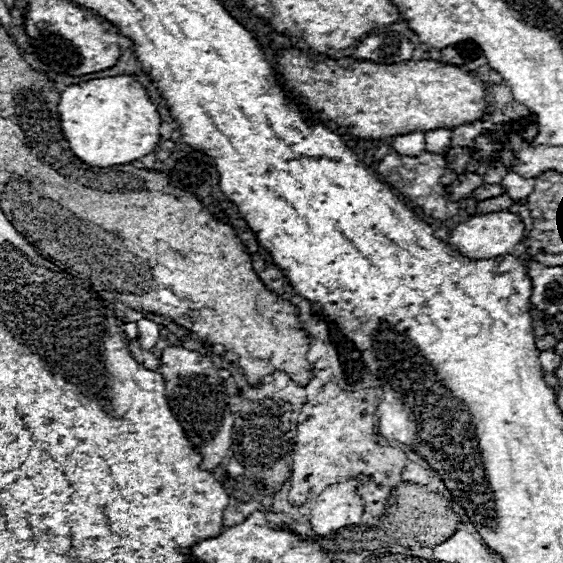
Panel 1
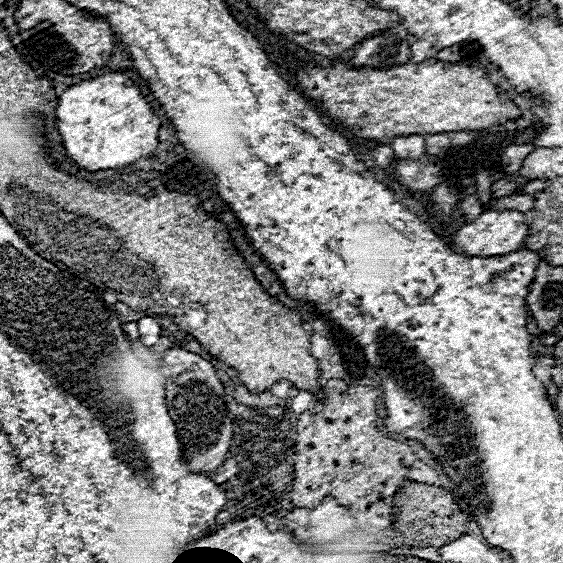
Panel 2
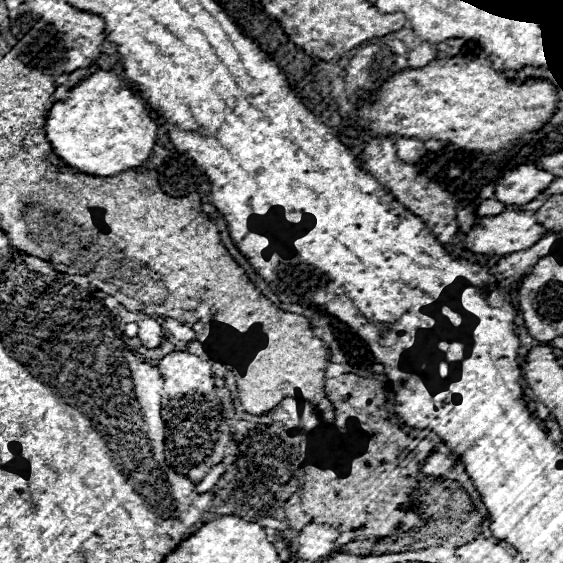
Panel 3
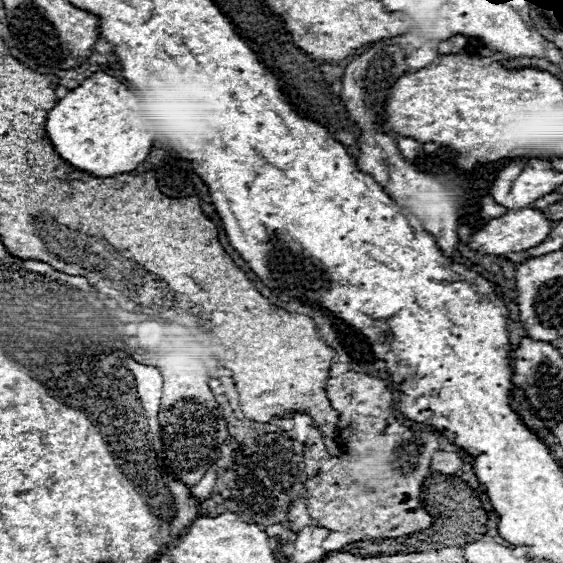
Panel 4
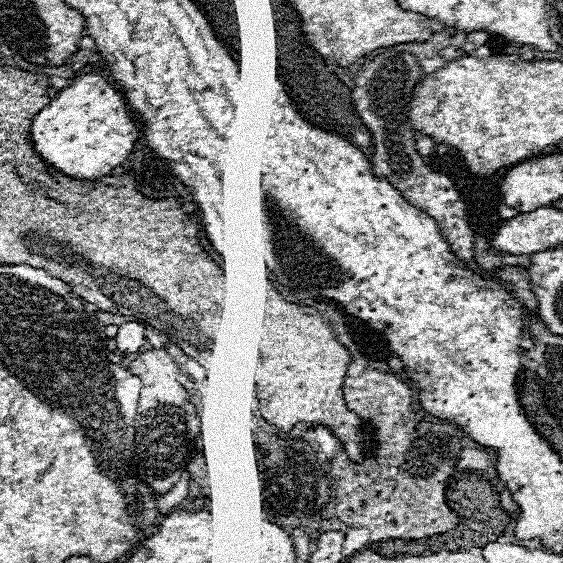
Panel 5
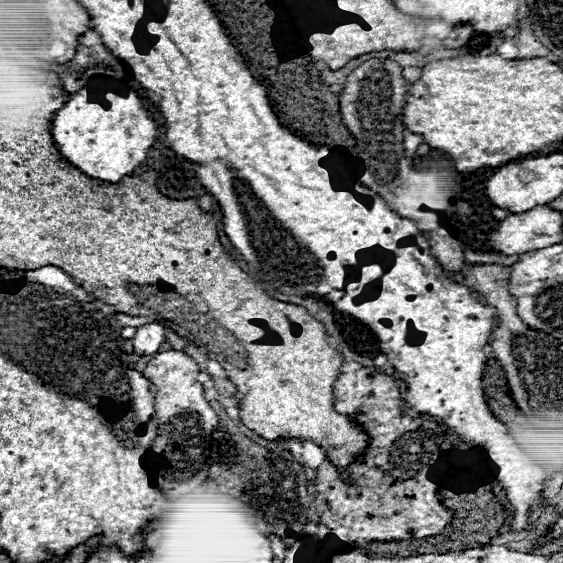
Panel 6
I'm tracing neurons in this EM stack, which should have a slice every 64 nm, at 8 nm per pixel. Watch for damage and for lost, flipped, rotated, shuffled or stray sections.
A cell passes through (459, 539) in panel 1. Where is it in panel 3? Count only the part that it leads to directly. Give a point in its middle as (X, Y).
(491, 558)

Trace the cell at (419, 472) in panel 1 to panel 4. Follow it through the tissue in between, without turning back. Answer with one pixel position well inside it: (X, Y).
(446, 463)

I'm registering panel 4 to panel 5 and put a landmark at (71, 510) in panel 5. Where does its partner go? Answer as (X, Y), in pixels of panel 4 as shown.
(99, 510)

